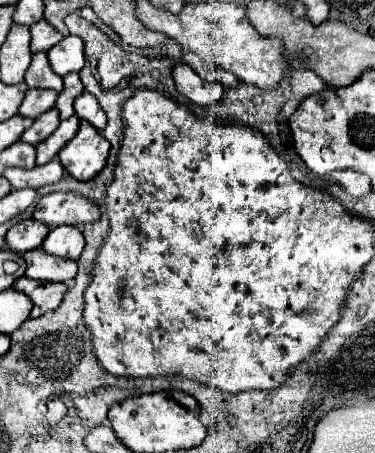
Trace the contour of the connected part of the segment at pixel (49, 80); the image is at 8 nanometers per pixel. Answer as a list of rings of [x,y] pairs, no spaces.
[[[45,52],[33,54],[33,62],[25,74],[25,82],[29,88],[51,88],[55,92],[61,92],[63,88],[63,78],[51,70]]]

